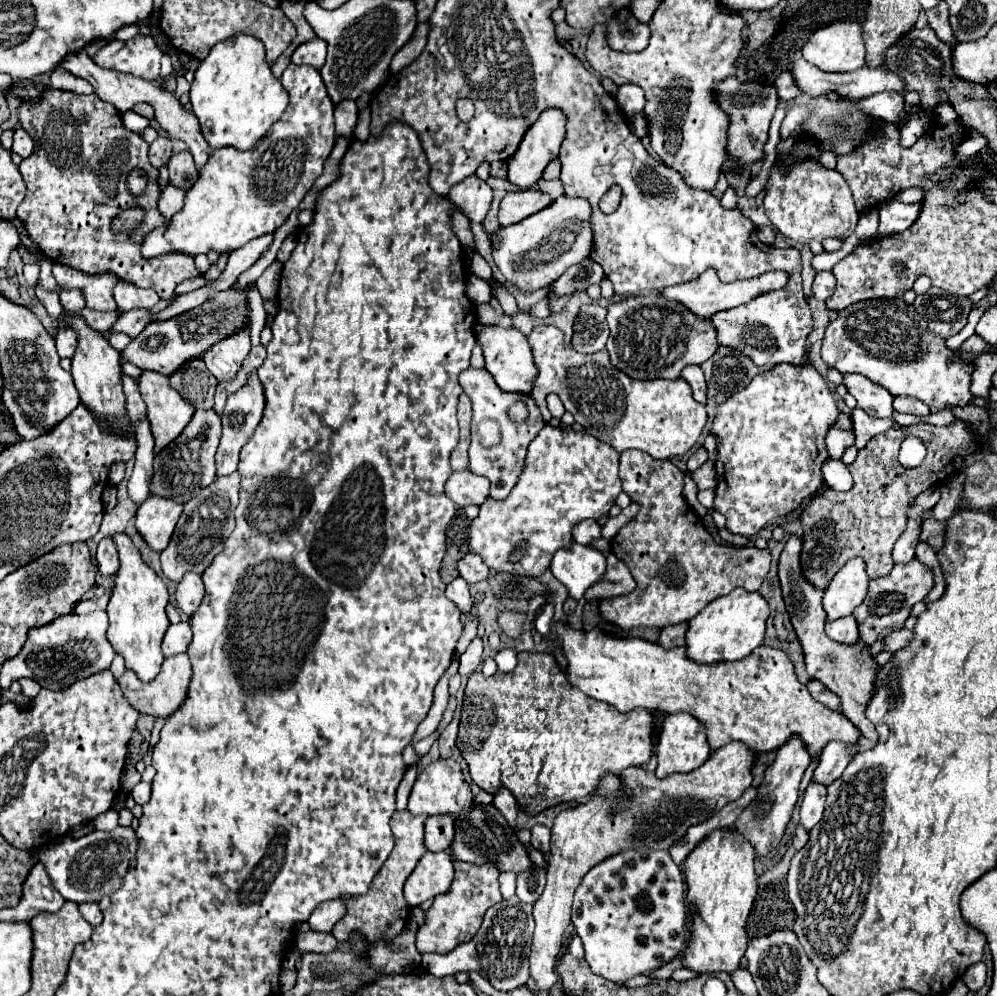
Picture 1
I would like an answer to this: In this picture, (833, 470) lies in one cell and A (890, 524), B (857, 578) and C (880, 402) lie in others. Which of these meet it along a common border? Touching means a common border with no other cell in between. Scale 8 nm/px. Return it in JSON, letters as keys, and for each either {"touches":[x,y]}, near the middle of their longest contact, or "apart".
{"A":{"touches":[838,489]},"B":"apart","C":"apart"}

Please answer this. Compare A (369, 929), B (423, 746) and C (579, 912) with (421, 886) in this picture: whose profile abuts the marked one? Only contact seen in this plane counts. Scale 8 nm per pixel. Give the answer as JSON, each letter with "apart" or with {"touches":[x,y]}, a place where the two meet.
{"A":{"touches":[407,878]},"B":"apart","C":"apart"}

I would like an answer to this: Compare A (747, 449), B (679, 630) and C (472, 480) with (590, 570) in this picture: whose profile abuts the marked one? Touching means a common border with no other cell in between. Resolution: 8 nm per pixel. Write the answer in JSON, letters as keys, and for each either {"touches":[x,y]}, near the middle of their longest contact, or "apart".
{"A":"apart","B":"apart","C":"apart"}

